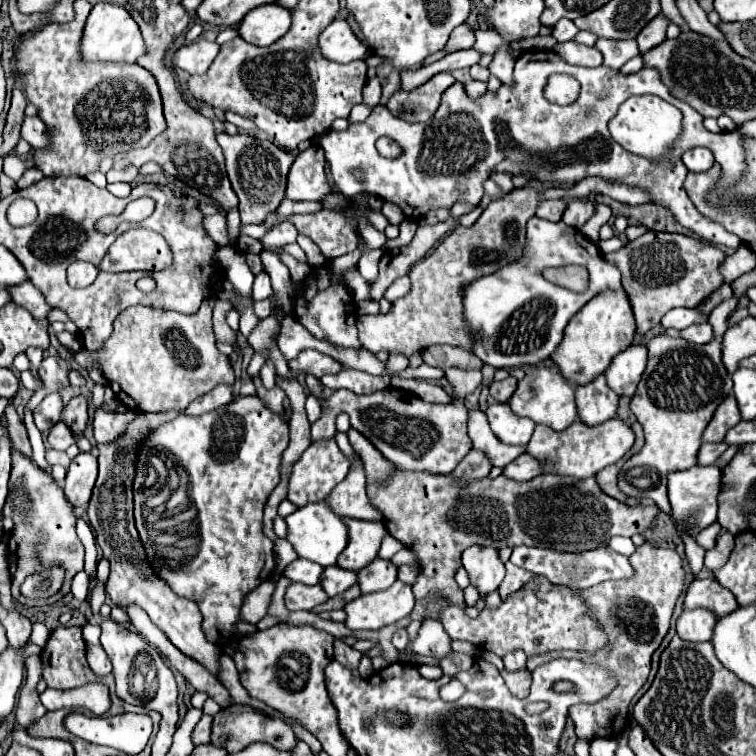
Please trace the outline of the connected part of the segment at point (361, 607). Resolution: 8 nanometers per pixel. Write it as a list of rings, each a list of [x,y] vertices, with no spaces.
[[[397,580],[387,590],[361,594],[353,602],[349,602],[345,606],[345,626],[349,630],[379,630],[387,624],[395,624],[397,620],[409,616],[413,604],[415,598],[411,586]]]

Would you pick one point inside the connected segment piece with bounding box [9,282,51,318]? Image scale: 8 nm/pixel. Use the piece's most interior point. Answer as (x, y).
(28, 296)

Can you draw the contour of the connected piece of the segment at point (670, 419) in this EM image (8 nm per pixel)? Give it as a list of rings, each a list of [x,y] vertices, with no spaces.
[[[731,298],[711,312],[708,322],[713,327],[713,342],[707,342],[705,346],[669,336],[655,336],[647,342],[647,368],[631,400],[631,412],[645,432],[645,444],[641,452],[623,464],[623,470],[619,472],[619,488],[627,496],[651,498],[665,514],[671,514],[667,500],[667,474],[697,464],[703,430],[717,406],[733,390],[731,374],[721,362],[721,336],[727,328],[727,318],[735,308],[737,300]]]

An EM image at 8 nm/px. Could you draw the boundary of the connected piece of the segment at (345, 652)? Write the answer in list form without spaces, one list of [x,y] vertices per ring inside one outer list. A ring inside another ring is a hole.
[[[335,640],[335,660],[341,662],[345,668],[349,670],[355,670],[359,666],[359,660],[361,660],[361,652],[353,650],[351,646],[347,646],[345,642],[341,640]]]

